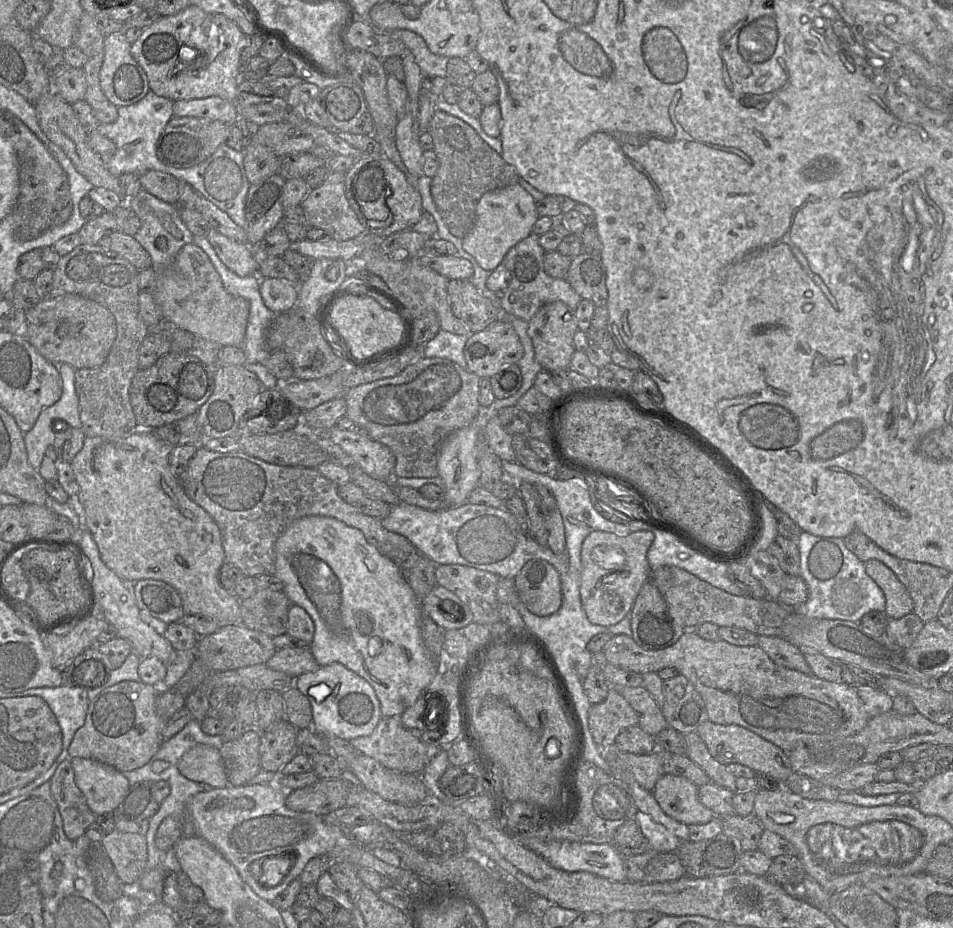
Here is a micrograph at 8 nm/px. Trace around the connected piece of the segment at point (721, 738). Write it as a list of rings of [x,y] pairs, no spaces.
[[[706,720],[698,726],[696,733],[703,740],[712,757],[721,764],[745,765],[755,773],[767,774],[781,783],[793,772],[790,760],[781,748],[742,726],[721,725]]]

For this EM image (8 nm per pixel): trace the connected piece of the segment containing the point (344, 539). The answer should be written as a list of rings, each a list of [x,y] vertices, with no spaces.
[[[308,516],[293,521],[280,534],[275,543],[275,567],[273,573],[284,584],[284,591],[291,603],[303,607],[314,622],[315,632],[309,648],[319,666],[337,662],[364,678],[376,693],[380,702],[382,717],[401,716],[407,708],[417,701],[439,671],[439,663],[430,654],[422,640],[420,631],[420,621],[423,615],[421,601],[415,596],[400,567],[370,544],[359,529],[326,516]]]

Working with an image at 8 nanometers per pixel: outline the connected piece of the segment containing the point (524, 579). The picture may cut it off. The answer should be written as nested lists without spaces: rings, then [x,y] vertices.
[[[541,559],[527,561],[514,577],[520,601],[537,616],[549,616],[562,604],[560,574],[549,562]]]

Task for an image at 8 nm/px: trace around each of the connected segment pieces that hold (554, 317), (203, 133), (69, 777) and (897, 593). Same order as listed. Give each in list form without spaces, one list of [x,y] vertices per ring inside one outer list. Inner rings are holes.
[[[561,301],[544,304],[528,322],[535,358],[543,370],[569,370],[575,347],[573,338],[578,331],[575,310]]]
[[[172,117],[156,143],[157,157],[163,164],[174,168],[190,168],[200,164],[226,142],[228,125],[195,117]]]
[[[67,757],[57,767],[50,779],[51,793],[63,821],[65,835],[75,841],[84,835],[97,815],[89,808],[86,798],[75,782],[72,758]]]
[[[870,559],[864,562],[865,571],[885,595],[885,613],[890,619],[898,619],[913,612],[913,600],[896,574],[883,562]]]

